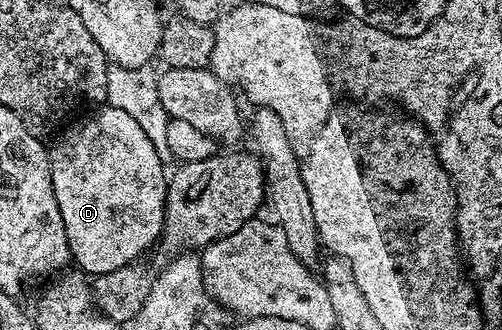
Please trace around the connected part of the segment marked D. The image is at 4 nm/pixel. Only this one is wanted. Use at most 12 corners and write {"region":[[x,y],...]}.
{"region":[[100,105],[51,144],[72,259],[95,277],[157,246],[162,157]]}

